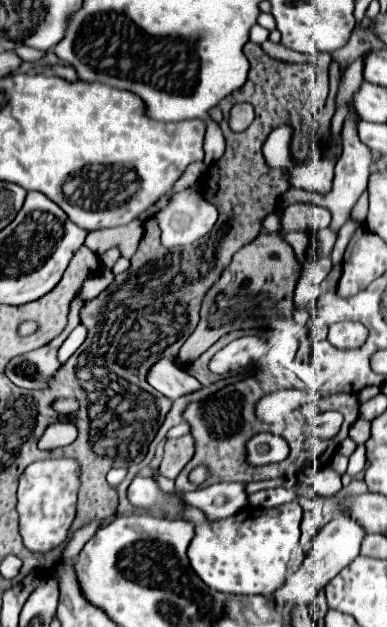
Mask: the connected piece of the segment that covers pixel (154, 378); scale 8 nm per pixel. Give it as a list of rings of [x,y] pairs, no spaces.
[[[158,360],[148,372],[148,384],[154,386],[160,394],[168,396],[170,400],[176,400],[202,388],[196,378],[180,370],[172,360]]]

